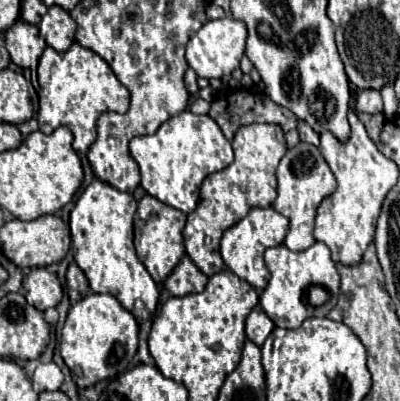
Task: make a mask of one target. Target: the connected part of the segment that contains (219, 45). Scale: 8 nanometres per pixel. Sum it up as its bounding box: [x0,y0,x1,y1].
[186,18,246,78]

